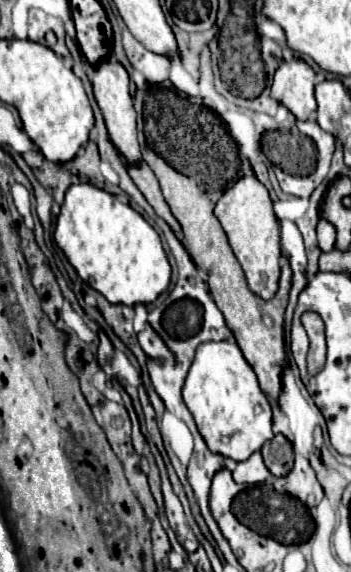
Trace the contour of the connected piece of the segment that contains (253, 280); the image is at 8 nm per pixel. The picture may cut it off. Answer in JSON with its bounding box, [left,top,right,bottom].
[215,174,281,300]

